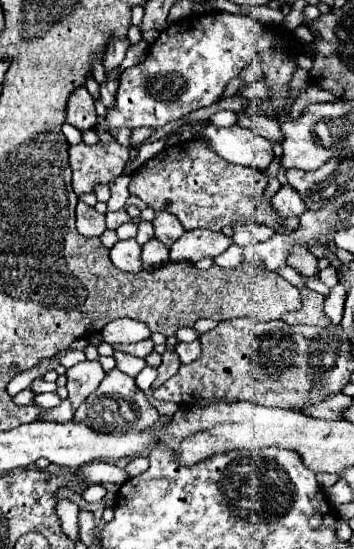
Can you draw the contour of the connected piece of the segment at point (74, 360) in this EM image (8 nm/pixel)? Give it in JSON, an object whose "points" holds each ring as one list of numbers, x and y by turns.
{"points":[[68,350,68,352,60,352,60,364,62,366,66,366,66,368,72,368,74,364,78,364,78,362,82,362,82,360,86,360,86,356,84,356,84,352,80,352,80,350]]}

